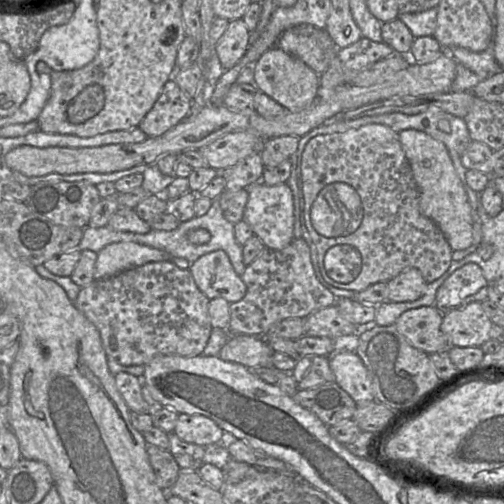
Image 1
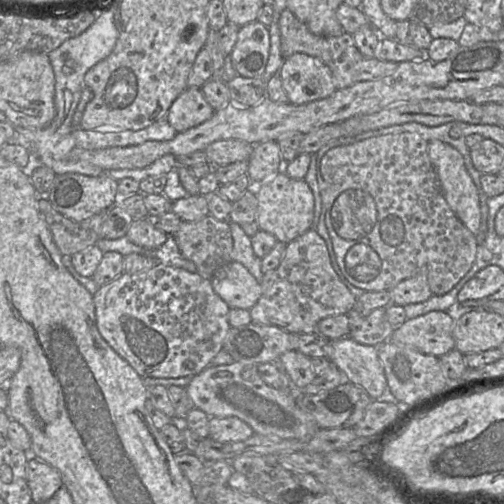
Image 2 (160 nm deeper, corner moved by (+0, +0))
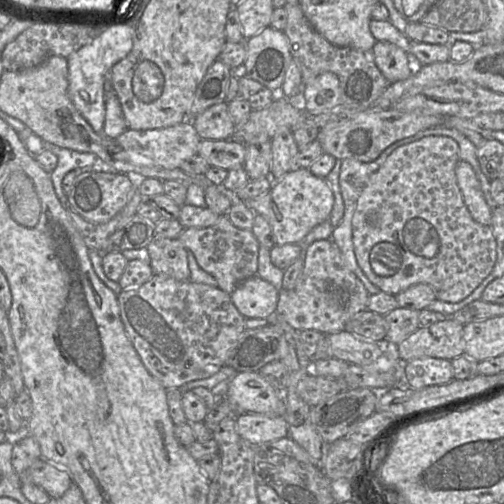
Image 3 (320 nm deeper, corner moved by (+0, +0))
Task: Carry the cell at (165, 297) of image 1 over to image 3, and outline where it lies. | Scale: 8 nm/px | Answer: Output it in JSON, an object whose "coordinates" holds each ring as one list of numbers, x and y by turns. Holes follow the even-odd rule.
{"coordinates":[[155,274,136,289,124,289,118,295,120,318,125,332,143,365,166,389,179,388,195,380,206,379,226,365,239,336,246,330,246,318,233,304,230,294,218,287,179,281]]}

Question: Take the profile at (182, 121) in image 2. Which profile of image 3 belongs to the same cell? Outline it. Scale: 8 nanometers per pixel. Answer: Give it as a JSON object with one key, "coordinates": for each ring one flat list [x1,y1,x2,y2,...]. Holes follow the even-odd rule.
{"coordinates":[[225,102,213,105,204,112,190,117,189,120,201,139,234,139,236,124,231,118,228,104]]}

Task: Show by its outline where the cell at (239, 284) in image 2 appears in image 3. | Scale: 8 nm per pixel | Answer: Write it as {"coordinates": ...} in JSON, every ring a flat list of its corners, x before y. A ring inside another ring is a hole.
{"coordinates":[[256,275,240,283,230,298,246,319,271,320,276,312,279,290]]}

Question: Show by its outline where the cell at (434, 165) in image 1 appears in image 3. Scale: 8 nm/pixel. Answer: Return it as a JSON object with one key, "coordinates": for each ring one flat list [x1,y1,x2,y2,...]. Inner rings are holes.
{"coordinates":[[459,160,455,167,455,174,465,205,472,218,479,224,490,226,493,209,485,199,472,166,464,160]]}

